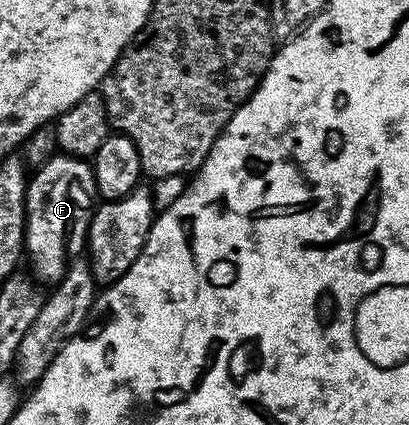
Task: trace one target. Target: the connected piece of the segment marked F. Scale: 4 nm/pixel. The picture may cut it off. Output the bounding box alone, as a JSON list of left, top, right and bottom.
[23,155,97,287]

